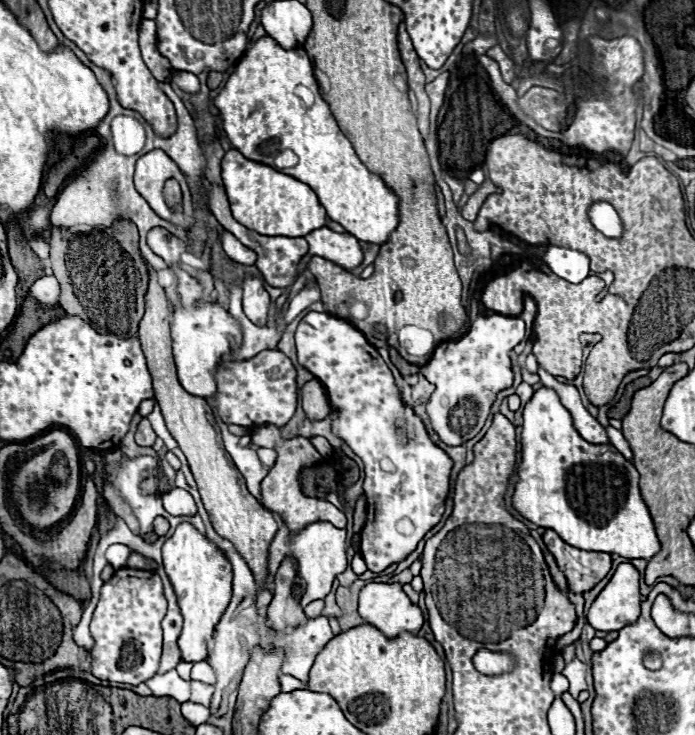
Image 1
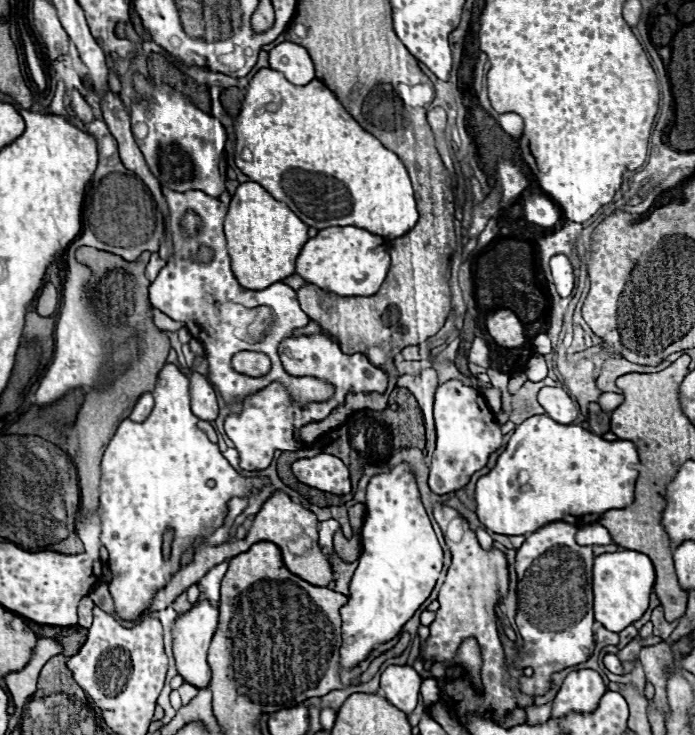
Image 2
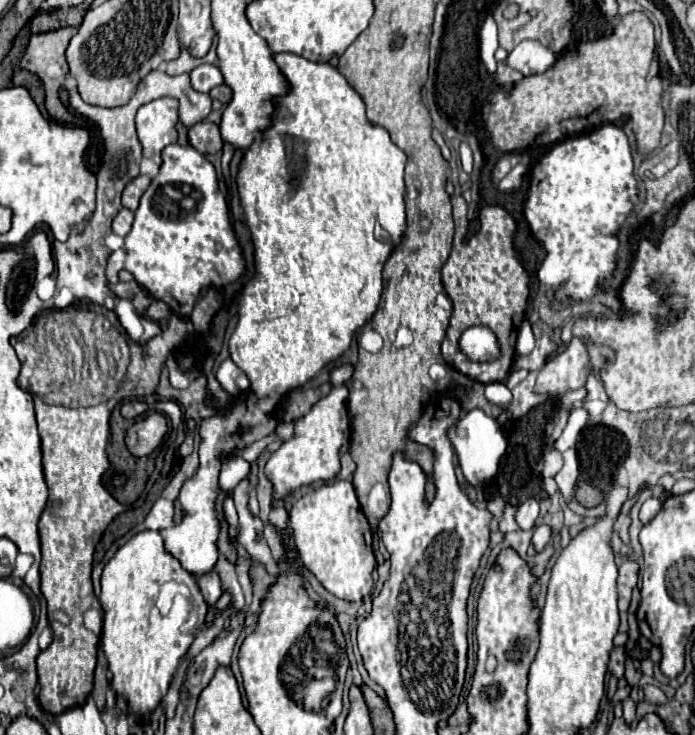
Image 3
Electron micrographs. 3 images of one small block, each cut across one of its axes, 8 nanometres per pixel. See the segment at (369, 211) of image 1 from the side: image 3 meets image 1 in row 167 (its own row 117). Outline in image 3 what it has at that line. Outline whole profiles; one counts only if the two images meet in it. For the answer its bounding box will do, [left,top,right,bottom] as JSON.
[161,54,407,574]

